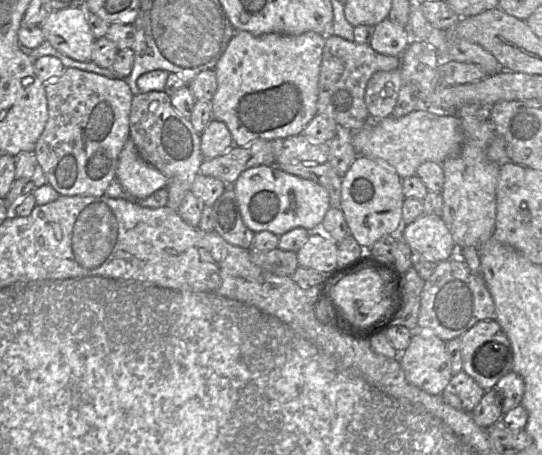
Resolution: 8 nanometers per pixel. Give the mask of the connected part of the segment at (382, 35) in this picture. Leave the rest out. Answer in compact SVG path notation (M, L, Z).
M386 18L376 26L369 46L387 56L401 56L412 38L409 30Z

